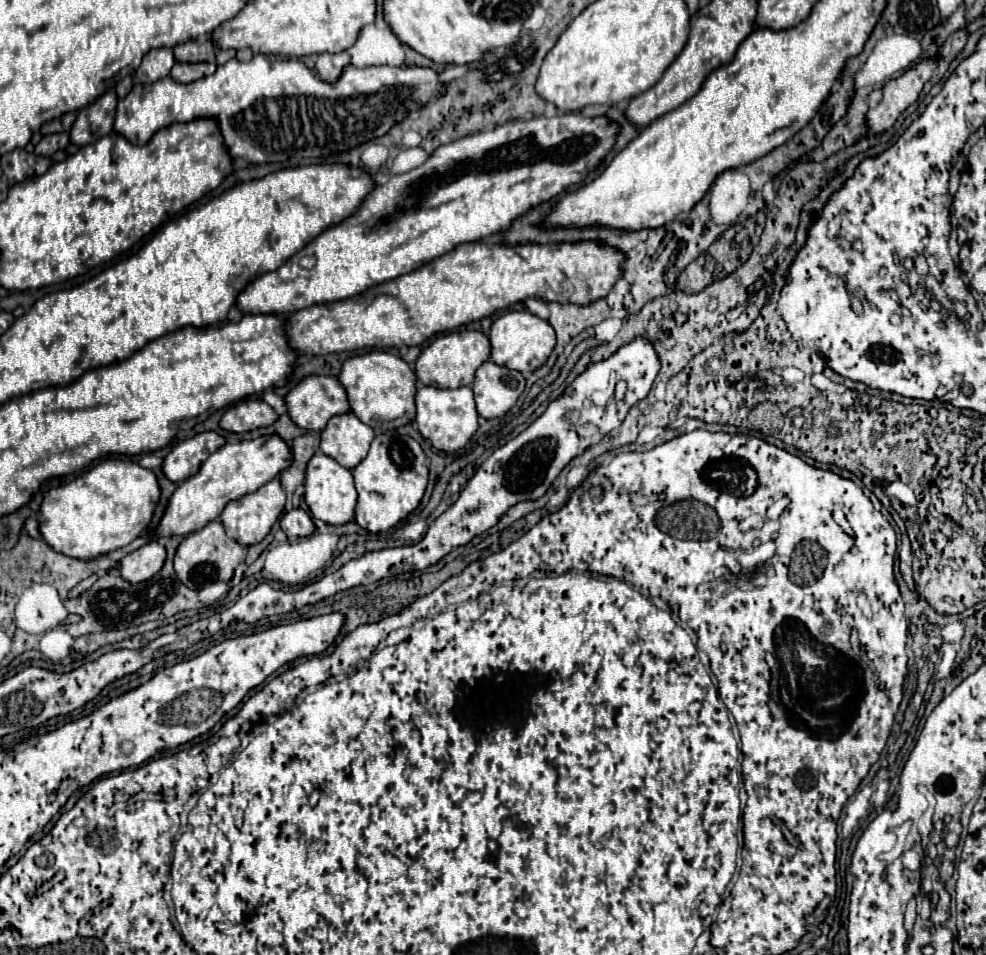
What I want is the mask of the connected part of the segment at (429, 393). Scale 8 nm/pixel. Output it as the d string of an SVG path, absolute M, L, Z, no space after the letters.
M420 386L416 392L416 424L424 438L432 442L436 450L456 452L464 448L478 430L478 412L470 388L434 388Z

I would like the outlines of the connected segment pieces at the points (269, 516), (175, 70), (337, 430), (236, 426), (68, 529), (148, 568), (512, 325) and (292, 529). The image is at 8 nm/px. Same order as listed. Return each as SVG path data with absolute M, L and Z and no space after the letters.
M274 478L274 480L270 480L268 484L264 484L260 490L256 490L256 492L252 492L252 494L246 494L246 496L242 496L240 500L230 502L230 504L224 508L220 520L222 520L224 528L226 528L228 538L236 540L236 542L242 544L242 546L252 546L252 544L262 542L262 540L268 536L272 524L280 518L280 514L282 514L282 510L284 510L284 504L286 504L286 494L284 494L280 482Z
M176 62L172 66L172 72L170 76L176 80L176 82L194 82L202 76L208 76L216 70L217 64L215 62L198 62L198 64L188 64L188 62Z
M348 412L328 420L326 428L322 430L320 450L334 458L340 466L352 470L366 458L372 438L374 430Z
M244 400L224 412L220 428L228 432L250 432L260 426L270 426L278 420L278 414L264 400Z
M104 460L68 484L52 488L40 506L42 538L60 554L92 560L128 546L150 524L160 498L156 474L132 460Z
M156 540L144 544L142 548L130 552L120 562L120 574L128 582L144 582L152 578L166 560L166 548L160 546Z
M510 310L496 318L496 322L492 324L490 342L492 342L490 356L498 366L506 366L518 372L532 372L546 364L548 356L556 346L556 332L548 320L542 320L528 310Z
M294 508L294 510L286 512L280 520L280 528L284 530L284 534L288 538L304 538L304 536L314 534L314 530L316 530L310 514L306 514L300 508Z

